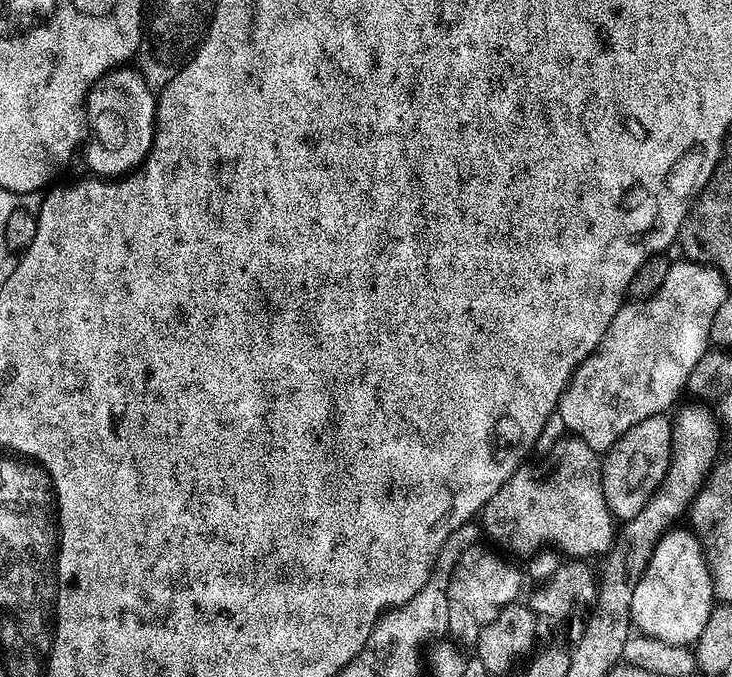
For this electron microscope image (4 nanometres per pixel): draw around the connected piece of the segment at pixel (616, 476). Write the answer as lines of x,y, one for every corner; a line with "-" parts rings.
667,415
650,416
638,422
636,426
630,426
626,434
622,434
614,442
614,446
603,453
602,479
604,482
604,497
610,505
612,515
617,521
623,522
634,518
642,510
642,506
648,501
656,487
662,482
672,457
672,422

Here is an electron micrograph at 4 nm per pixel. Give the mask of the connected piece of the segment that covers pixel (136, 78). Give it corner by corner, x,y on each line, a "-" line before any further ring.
134,68
108,72
89,92
85,104
87,123
92,140
86,150
86,162
93,175
120,178
143,163
152,148
155,136
156,96
153,89

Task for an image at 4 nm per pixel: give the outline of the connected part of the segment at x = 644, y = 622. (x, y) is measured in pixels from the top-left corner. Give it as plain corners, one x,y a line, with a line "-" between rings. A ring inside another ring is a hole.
680,527
665,532
654,546
654,554
638,586
634,586
632,623
637,633
662,642
692,646
706,627
706,618
710,618
714,607
714,597
710,570
704,561
700,541
695,532

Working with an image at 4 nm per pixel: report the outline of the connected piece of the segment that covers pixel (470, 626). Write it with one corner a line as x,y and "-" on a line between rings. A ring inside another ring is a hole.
475,544
467,548
459,558
452,571
447,586
450,622
449,633
470,642
477,641
479,632
490,623
498,611
519,599
519,592
524,583
523,571
520,571
503,555
498,556
491,547
-
504,558
504,559
503,559
-
456,635
456,636
455,636

